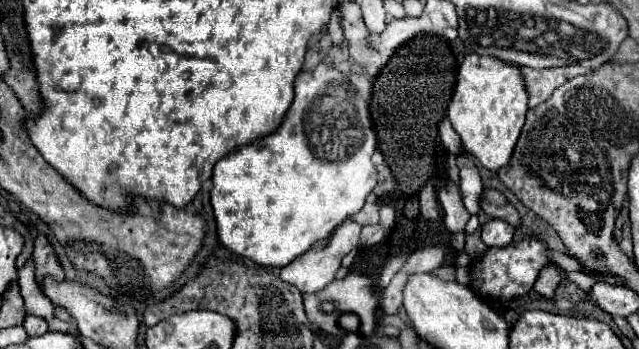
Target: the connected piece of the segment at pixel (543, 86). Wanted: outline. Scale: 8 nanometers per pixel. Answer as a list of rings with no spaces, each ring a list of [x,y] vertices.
[[[569,66],[569,68],[549,68],[549,70],[529,70],[521,68],[523,78],[527,82],[529,92],[529,108],[539,106],[545,102],[555,88],[559,88],[565,80],[577,76],[577,74],[589,74],[593,70],[585,70],[581,66]]]

